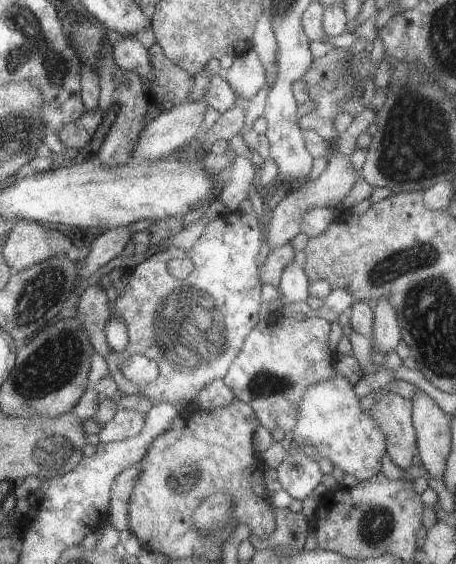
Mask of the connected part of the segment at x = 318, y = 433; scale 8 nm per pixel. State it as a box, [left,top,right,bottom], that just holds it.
[289,375,387,483]

